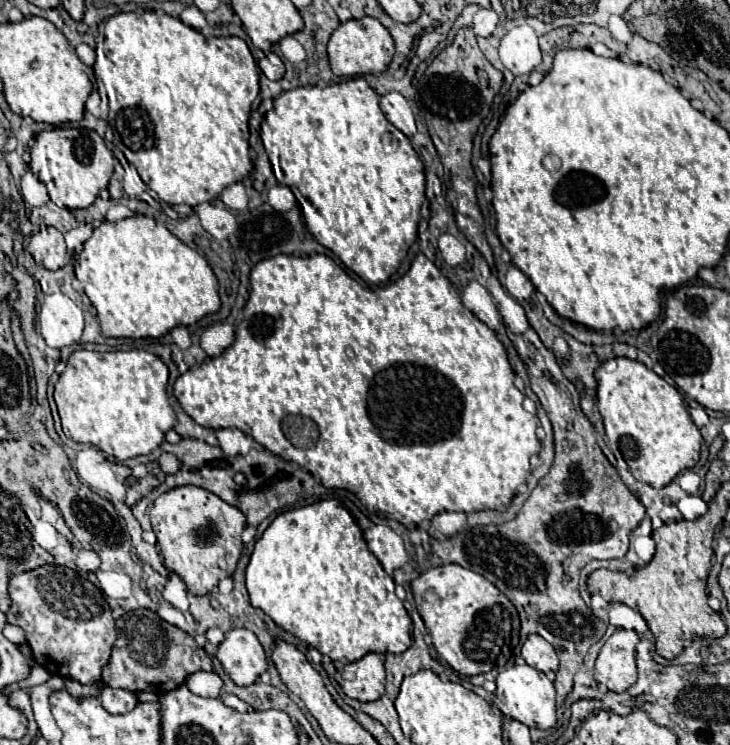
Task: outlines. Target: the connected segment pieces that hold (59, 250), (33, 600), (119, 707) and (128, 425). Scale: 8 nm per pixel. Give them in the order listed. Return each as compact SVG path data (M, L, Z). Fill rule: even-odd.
M43 227L35 235L31 235L29 253L33 255L37 265L41 265L49 271L61 269L63 265L67 265L71 261L71 253L65 245L65 239L63 239L61 231L57 231L55 227Z
M43 565L13 577L9 581L9 595L11 609L7 621L25 629L37 665L51 675L69 677L81 685L101 683L101 669L109 663L117 629L105 595L91 581L79 577L73 569ZM57 603L63 605L61 611L55 609Z
M107 685L103 687L103 691L99 695L99 701L113 715L127 713L127 711L131 711L137 705L135 693L125 691L125 689L113 689L113 687L107 687Z
M79 349L71 353L67 367L55 385L55 403L61 415L63 429L69 431L73 441L95 445L103 453L113 455L121 461L139 455L149 455L165 441L165 433L177 423L167 399L167 377L169 369L165 367L165 363L157 355L147 351L132 349L99 353Z

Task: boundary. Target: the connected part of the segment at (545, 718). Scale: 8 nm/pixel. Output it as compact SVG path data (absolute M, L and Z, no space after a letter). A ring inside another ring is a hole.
M517 663L505 671L501 671L495 679L497 683L497 691L495 691L495 705L499 707L499 711L509 717L509 719L517 719L527 727L533 729L551 729L557 723L555 717L555 687L553 683L547 679L545 673L533 669L527 663Z

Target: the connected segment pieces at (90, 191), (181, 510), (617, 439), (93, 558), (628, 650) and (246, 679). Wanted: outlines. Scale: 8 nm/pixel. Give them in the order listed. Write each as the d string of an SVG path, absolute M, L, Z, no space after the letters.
M57 127L41 131L29 153L32 173L46 185L50 200L59 207L89 207L97 199L99 191L109 185L113 175L113 153L105 147L103 139L89 129Z
M183 485L159 495L149 505L149 515L165 567L185 581L189 593L207 595L221 579L235 573L243 553L241 533L245 529L245 515L237 507L207 489Z
M615 357L599 365L595 371L597 377L597 401L599 401L599 413L603 417L605 435L609 441L611 451L619 451L629 465L629 471L637 481L643 481L651 487L665 487L669 485L681 471L693 469L699 461L699 449L701 449L701 433L695 427L691 415L687 413L687 407L683 403L681 393L671 387L665 379L661 379L655 371L647 369L643 363L627 359L627 357Z
M81 549L79 551L79 555L77 555L77 559L75 559L75 563L77 563L77 567L81 569L81 571L97 571L99 569L99 565L101 565L101 559L99 559L99 555L95 553L95 551L85 551L85 549Z
M617 629L599 651L595 663L595 679L609 691L623 693L637 681L635 647L639 635L635 631Z
M249 629L227 631L217 649L217 659L221 661L229 679L239 687L253 685L259 675L267 671L267 655L257 635Z

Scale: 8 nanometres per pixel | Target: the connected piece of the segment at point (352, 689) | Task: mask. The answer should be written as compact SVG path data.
M367 653L363 659L345 665L335 679L345 695L357 701L377 701L385 693L385 667L377 653Z

